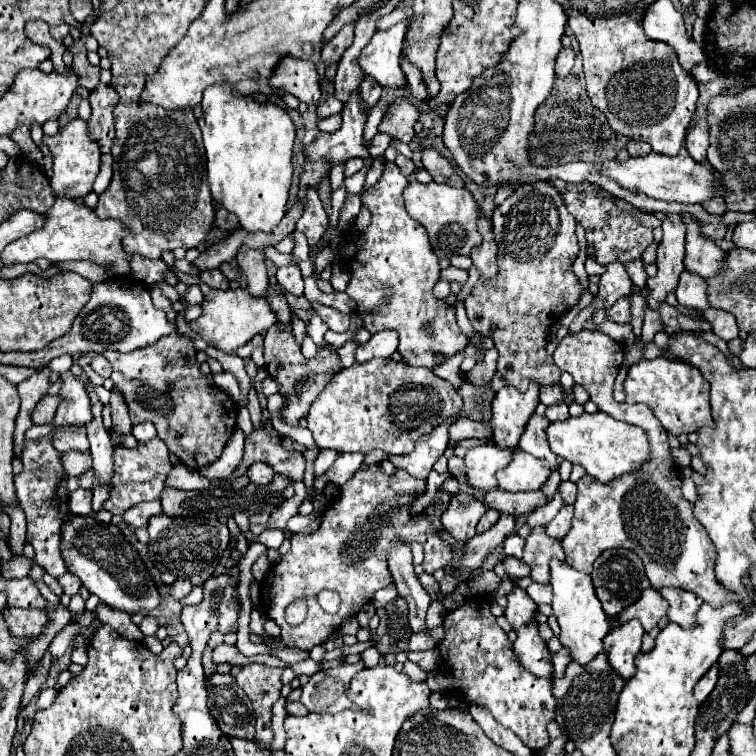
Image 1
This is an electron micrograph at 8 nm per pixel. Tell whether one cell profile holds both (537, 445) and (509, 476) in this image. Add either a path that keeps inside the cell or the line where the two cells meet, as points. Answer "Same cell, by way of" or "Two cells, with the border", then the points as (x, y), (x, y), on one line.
Two cells, with the border (518, 449), (528, 452), (541, 460), (545, 460), (551, 469), (551, 473)

